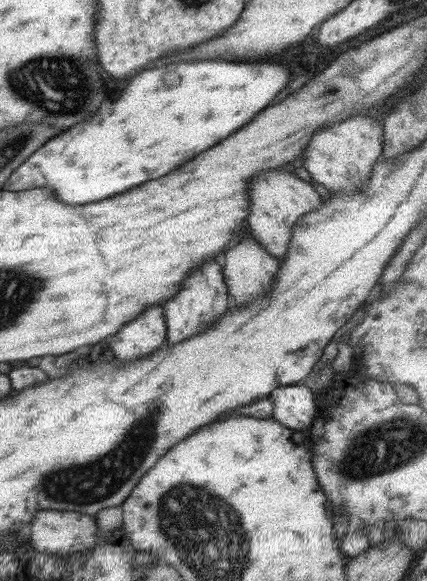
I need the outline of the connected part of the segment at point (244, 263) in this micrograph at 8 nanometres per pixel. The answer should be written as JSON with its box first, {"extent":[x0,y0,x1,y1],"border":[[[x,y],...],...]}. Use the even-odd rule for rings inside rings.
{"extent":[221,237,279,305],"border":[[[241,237],[240,241],[227,250],[223,255],[225,262],[221,267],[224,285],[228,289],[228,295],[234,299],[236,305],[246,305],[262,297],[270,291],[274,275],[279,270],[279,261],[260,247],[260,244],[252,237]]]}

